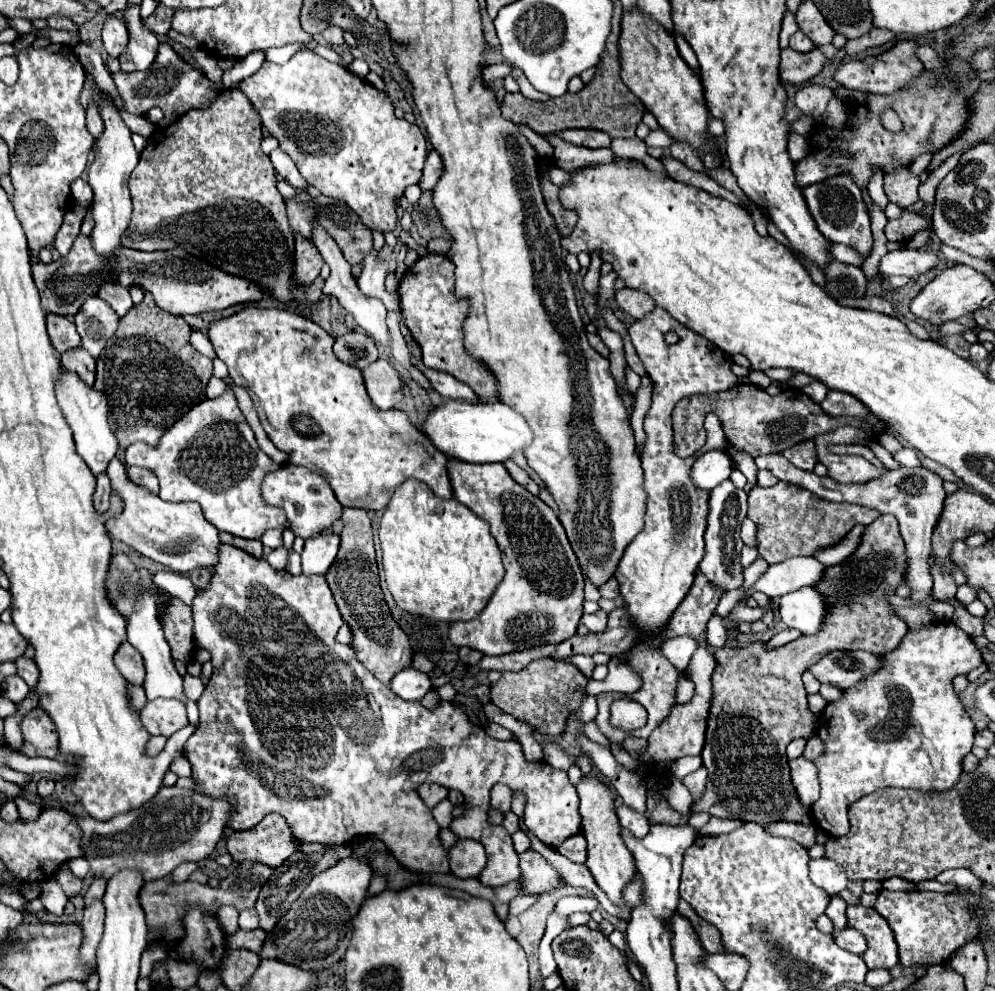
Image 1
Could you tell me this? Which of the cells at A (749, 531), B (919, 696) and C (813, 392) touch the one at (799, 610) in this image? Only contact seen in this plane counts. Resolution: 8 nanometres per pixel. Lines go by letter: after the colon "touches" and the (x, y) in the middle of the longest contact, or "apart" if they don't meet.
A: apart
B: apart
C: apart

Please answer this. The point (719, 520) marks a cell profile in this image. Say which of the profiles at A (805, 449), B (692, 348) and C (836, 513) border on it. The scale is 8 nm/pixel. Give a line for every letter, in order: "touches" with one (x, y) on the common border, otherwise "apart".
A: apart
B: touches (704, 531)
C: touches (747, 503)

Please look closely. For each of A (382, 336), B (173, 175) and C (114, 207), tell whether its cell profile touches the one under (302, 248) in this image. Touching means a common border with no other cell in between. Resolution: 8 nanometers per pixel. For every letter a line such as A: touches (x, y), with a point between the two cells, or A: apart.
A: touches (317, 250)
B: touches (294, 267)
C: apart

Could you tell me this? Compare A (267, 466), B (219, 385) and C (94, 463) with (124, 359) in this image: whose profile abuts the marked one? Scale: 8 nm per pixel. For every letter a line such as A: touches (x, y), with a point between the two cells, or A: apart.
A: touches (166, 431)
B: touches (206, 387)
C: touches (107, 415)

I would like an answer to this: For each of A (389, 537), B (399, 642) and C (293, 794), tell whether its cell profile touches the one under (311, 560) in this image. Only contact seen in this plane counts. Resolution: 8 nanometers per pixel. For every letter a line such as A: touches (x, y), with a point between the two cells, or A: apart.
A: apart
B: touches (335, 556)
C: touches (312, 574)

